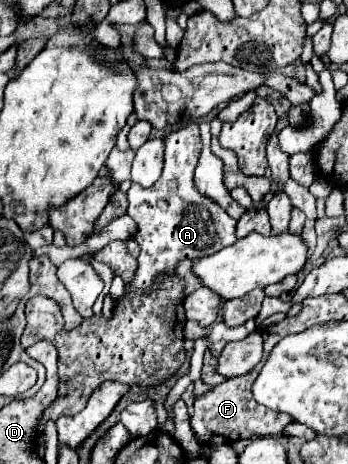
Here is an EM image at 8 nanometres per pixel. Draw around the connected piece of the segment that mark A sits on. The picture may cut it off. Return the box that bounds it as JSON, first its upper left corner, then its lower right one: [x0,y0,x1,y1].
[124,123,236,291]

